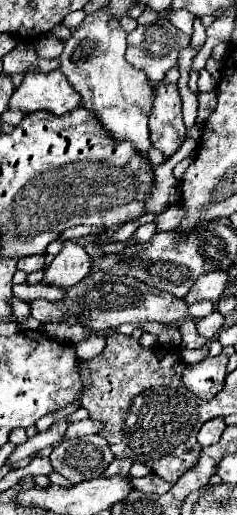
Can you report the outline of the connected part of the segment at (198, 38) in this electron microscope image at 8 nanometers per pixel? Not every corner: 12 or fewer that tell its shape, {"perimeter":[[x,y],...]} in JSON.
{"perimeter":[[194,20],[191,45],[198,49],[206,41],[206,28]]}

